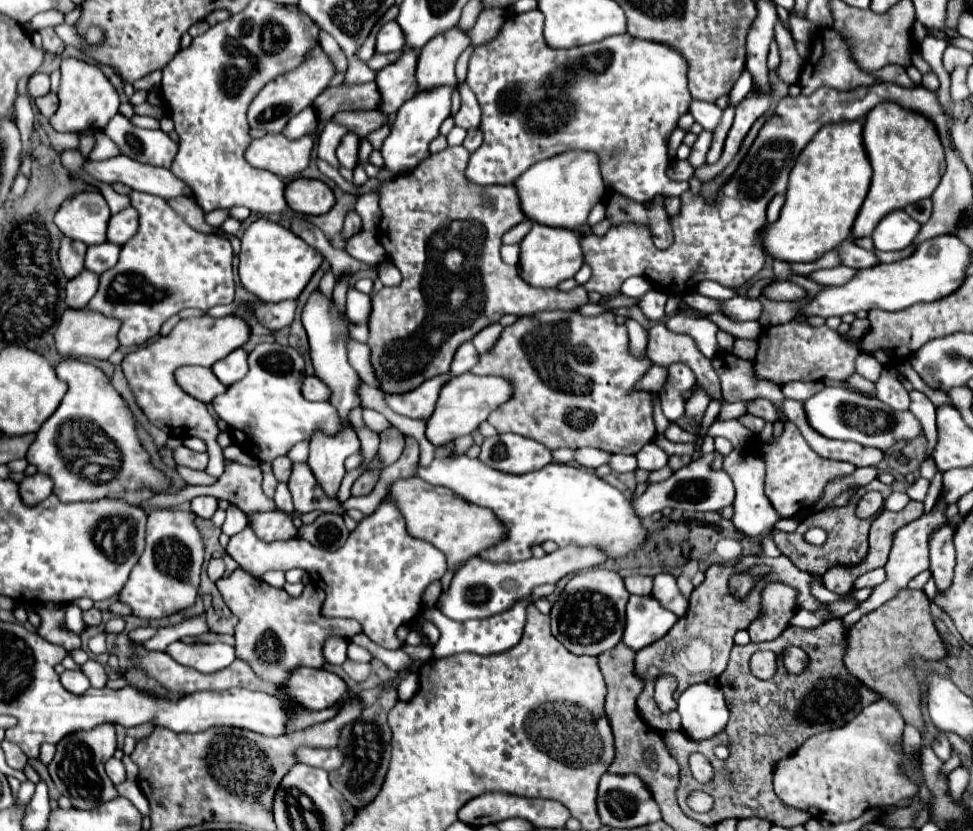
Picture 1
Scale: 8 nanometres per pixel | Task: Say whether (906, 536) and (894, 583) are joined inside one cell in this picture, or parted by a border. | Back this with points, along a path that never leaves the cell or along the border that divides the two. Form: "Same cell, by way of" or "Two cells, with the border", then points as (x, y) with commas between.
Same cell, by way of (909, 560)

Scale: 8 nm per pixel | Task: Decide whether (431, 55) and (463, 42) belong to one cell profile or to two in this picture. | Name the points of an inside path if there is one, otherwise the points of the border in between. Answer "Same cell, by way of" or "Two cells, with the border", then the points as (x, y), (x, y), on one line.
Same cell, by way of (433, 59)

